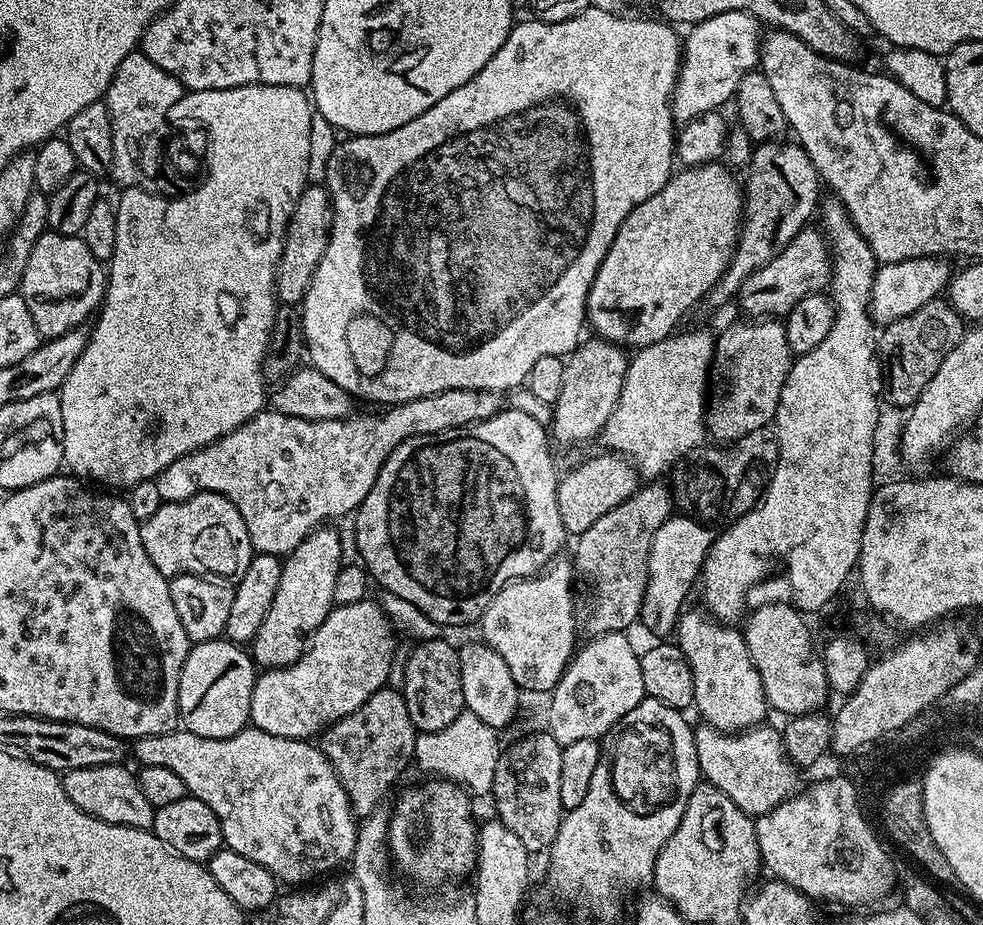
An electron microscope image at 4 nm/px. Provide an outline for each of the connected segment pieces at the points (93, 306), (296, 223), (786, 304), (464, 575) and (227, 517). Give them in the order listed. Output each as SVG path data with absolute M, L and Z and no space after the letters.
M47 230L34 242L26 258L23 272L20 273L18 294L26 302L26 310L30 310L30 318L34 326L40 331L41 337L53 340L70 330L81 327L88 315L99 309L106 287L106 268L94 254L90 254L90 246L80 236L63 236L57 232Z
M320 182L309 183L298 198L288 220L288 235L276 267L276 298L281 305L296 306L303 301L306 290L314 278L314 270L326 254L328 239L332 237L332 197Z
M815 226L803 228L788 243L786 250L782 250L782 254L778 254L778 258L770 258L770 262L766 262L766 266L754 270L754 274L750 274L750 278L746 278L746 282L742 282L738 293L740 308L744 311L741 313L748 318L783 318L788 315L790 309L798 306L798 302L802 302L802 298L806 298L812 292L824 292L829 287L831 279L832 258L823 231Z
M508 406L489 420L483 420L477 424L468 424L464 428L446 430L438 434L412 436L389 454L370 494L366 494L366 498L354 513L356 548L361 556L359 559L369 577L375 583L377 580L383 591L398 594L398 598L406 598L406 602L418 606L422 614L426 614L434 622L445 625L449 629L456 628L459 624L475 625L480 615L486 610L486 606L490 606L494 594L498 594L498 590L505 588L512 580L523 580L545 571L548 565L563 553L560 551L563 550L567 540L569 543L570 535L566 526L562 524L562 516L558 510L558 498L556 497L558 471L556 472L556 464L552 461L553 445L550 443L549 429L545 425L543 428L534 417L532 412L523 412Z
M199 492L182 502L164 502L140 526L142 546L163 576L191 574L209 578L239 578L246 574L254 549L242 514L222 494Z

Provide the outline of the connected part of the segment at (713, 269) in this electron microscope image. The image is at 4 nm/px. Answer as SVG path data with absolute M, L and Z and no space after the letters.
M720 162L688 166L680 171L677 171L666 182L666 186L662 186L662 190L658 190L658 194L646 198L646 202L642 202L638 206L634 206L634 210L630 210L630 214L622 222L618 234L614 234L614 242L610 246L610 250L606 250L606 258L602 258L602 266L598 266L598 274L594 278L594 282L588 291L586 320L590 325L591 331L593 328L593 330L596 331L593 333L595 333L599 339L608 340L612 344L619 344L628 350L639 350L650 346L654 342L662 342L662 338L673 335L673 333L677 331L676 323L678 323L699 300L701 303L701 301L707 297L708 292L722 278L722 274L734 254L736 239L740 236L740 225L742 223L742 213L744 210L744 193L742 191L741 181L738 182L732 177L733 169L731 167L725 166Z

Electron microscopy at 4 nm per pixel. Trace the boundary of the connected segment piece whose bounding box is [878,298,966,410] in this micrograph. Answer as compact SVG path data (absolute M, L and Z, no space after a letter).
M944 298L926 302L926 306L914 310L914 314L906 314L906 318L883 325L878 336L878 351L883 375L887 377L887 403L889 400L903 410L911 409L922 390L926 390L930 378L934 378L938 366L942 366L942 358L954 350L965 331L966 324L960 313Z

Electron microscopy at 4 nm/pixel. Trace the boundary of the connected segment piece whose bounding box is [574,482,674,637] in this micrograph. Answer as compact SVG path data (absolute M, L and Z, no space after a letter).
M648 482L636 489L632 496L626 498L620 505L614 506L608 513L602 514L584 533L577 535L576 560L574 572L577 577L584 579L586 587L592 591L592 609L588 617L583 617L582 628L588 631L589 637L601 636L607 632L624 632L633 623L639 621L642 610L642 598L646 598L647 562L650 557L650 546L654 540L655 531L673 515L674 496L664 482Z

